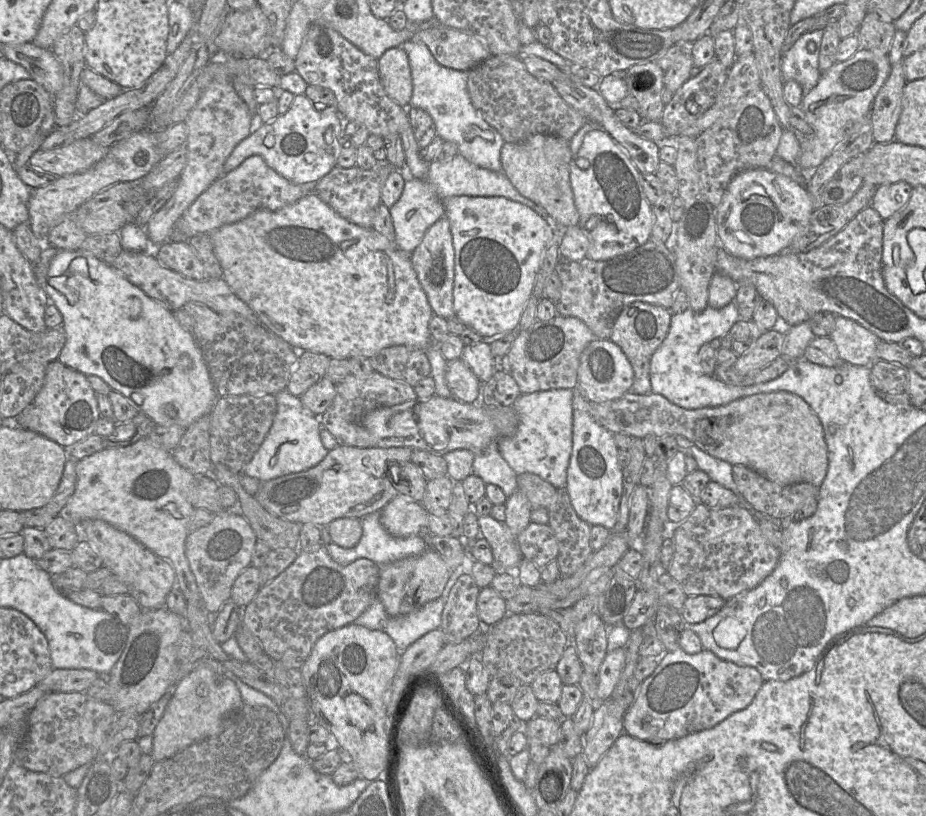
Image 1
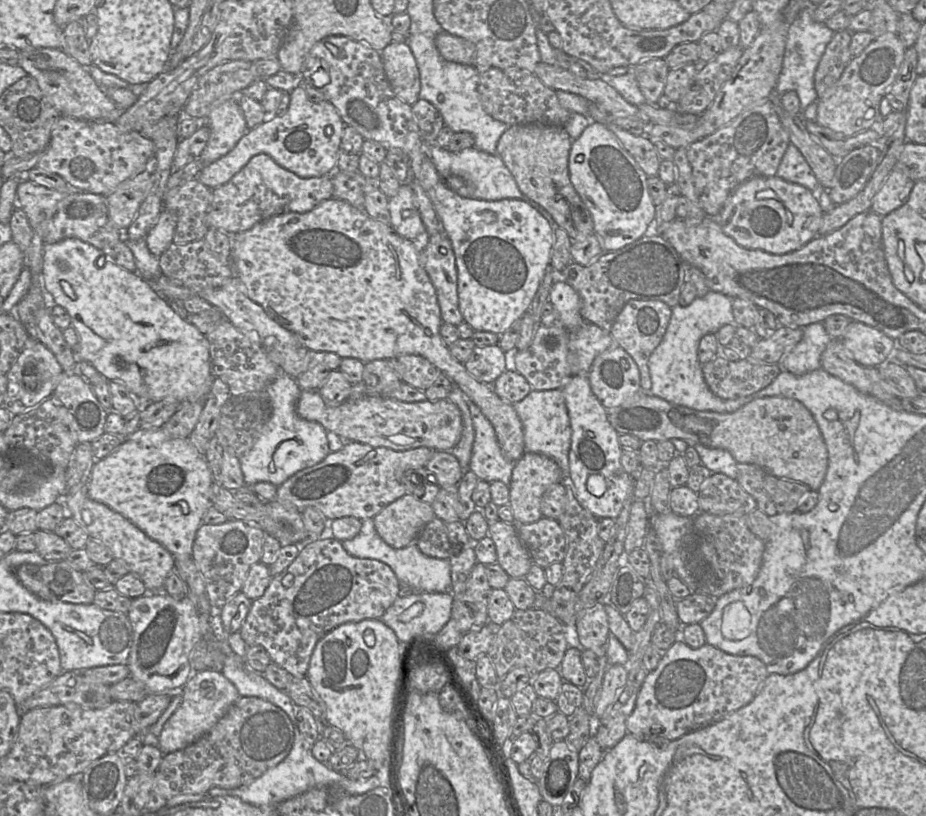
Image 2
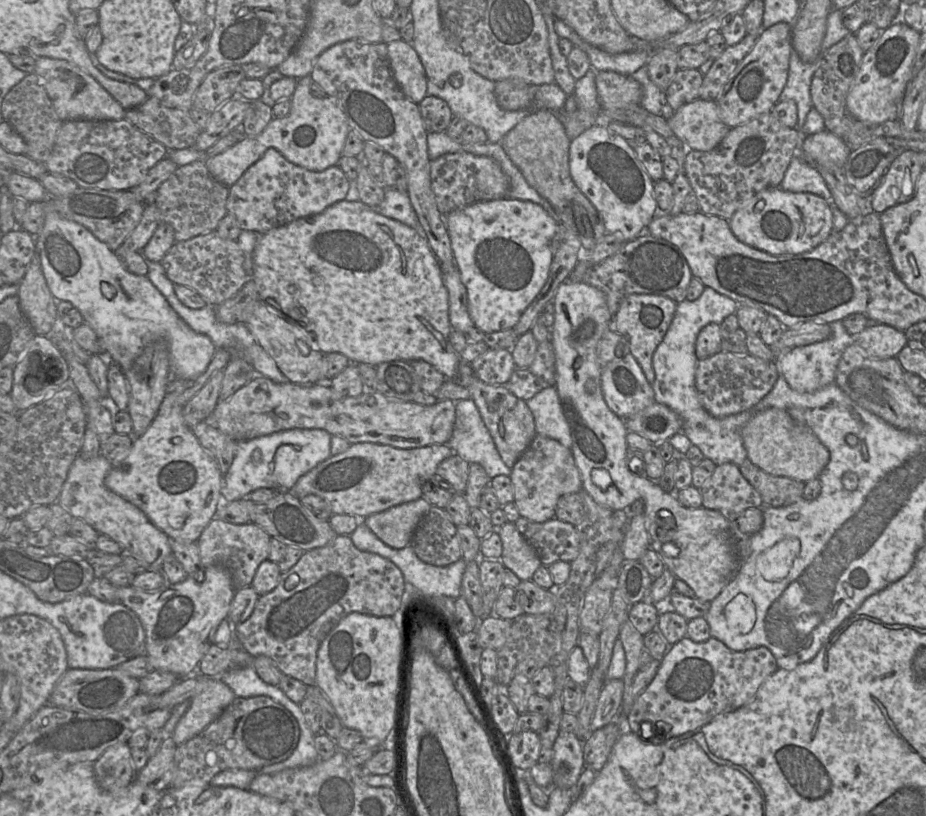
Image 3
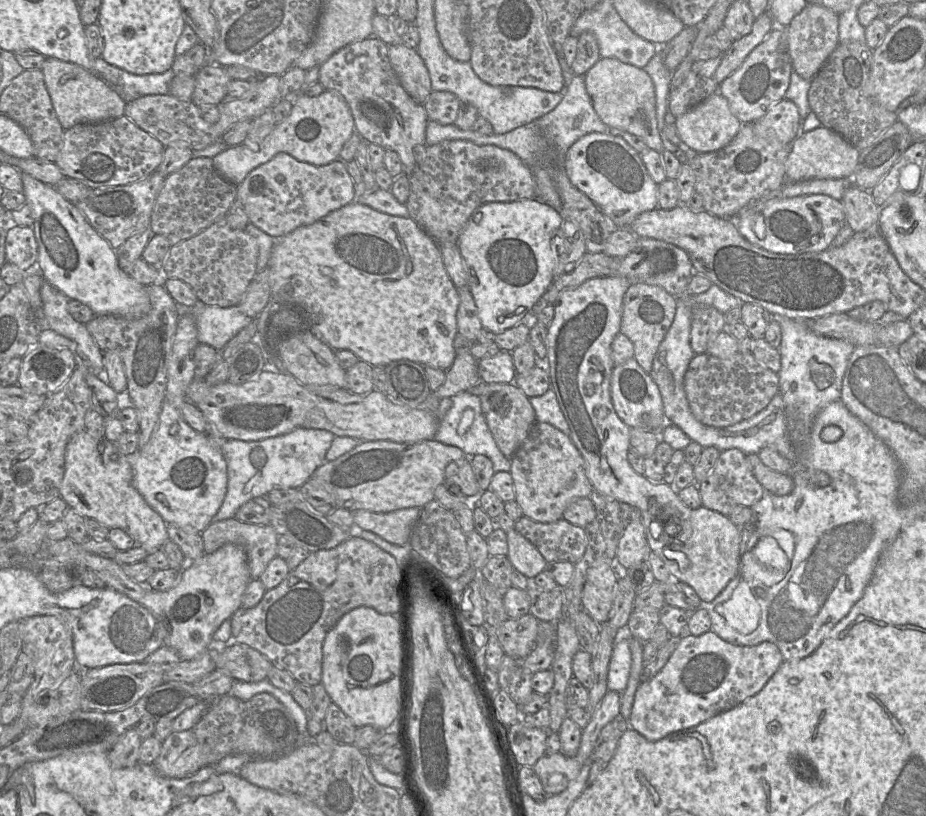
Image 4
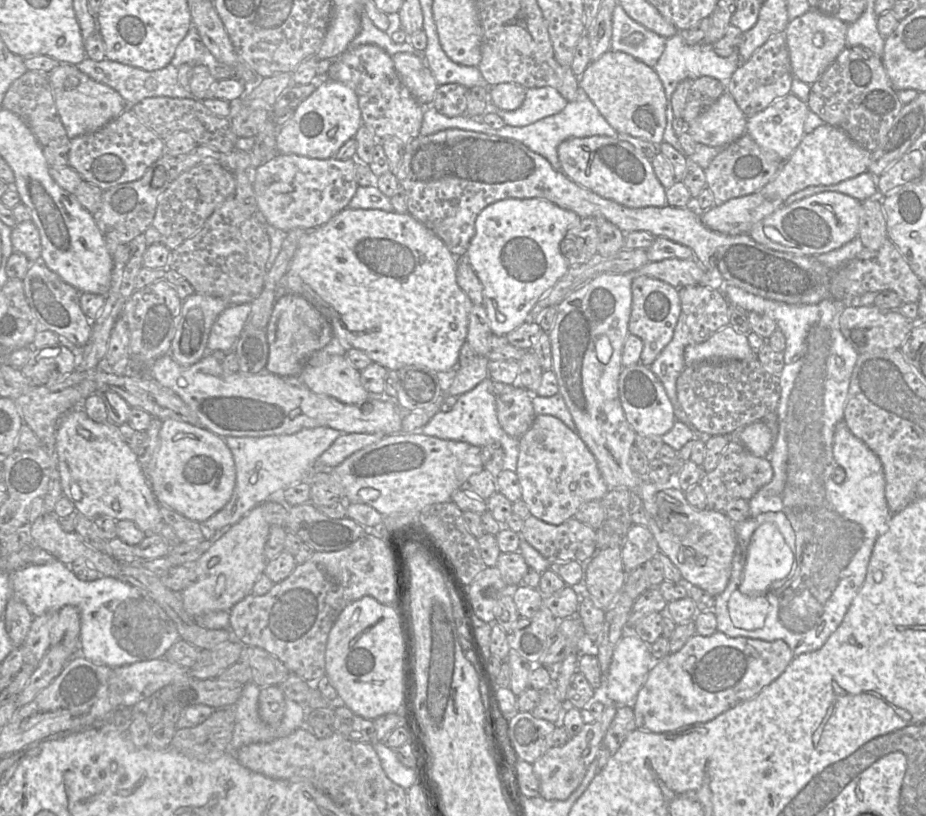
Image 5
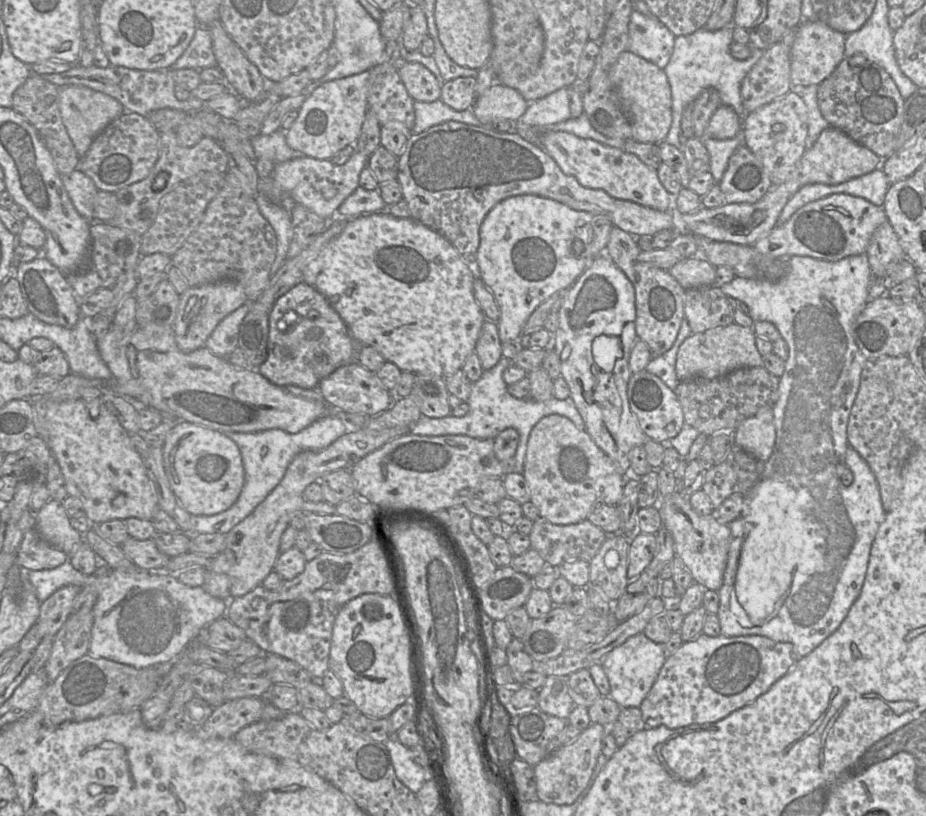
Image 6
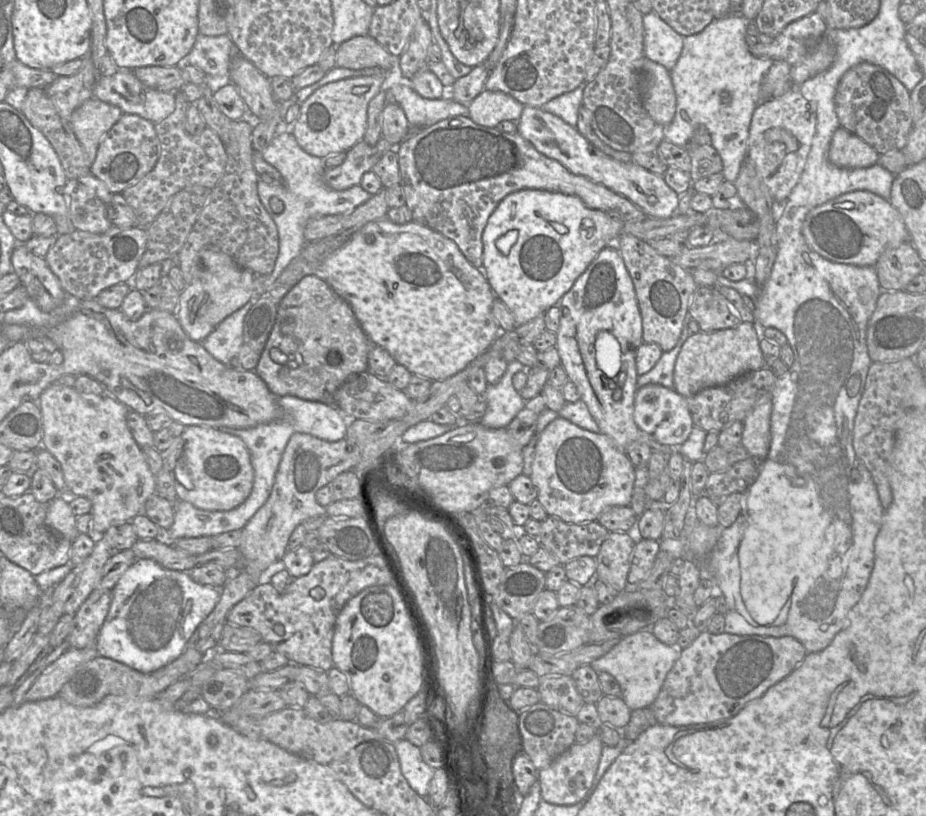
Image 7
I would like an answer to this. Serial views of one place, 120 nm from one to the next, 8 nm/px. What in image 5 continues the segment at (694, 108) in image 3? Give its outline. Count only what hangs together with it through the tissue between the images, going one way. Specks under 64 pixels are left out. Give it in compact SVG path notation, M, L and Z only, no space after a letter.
M728 92L688 123L687 133L698 144L724 148L747 130L747 116Z

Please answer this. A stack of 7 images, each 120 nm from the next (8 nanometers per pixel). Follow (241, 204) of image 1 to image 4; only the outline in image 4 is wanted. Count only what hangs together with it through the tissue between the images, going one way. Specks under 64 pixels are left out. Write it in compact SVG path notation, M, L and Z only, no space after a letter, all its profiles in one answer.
M281 152L246 176L237 186L237 200L243 204L252 224L274 238L282 238L354 202L355 184L346 162L340 159L315 166Z

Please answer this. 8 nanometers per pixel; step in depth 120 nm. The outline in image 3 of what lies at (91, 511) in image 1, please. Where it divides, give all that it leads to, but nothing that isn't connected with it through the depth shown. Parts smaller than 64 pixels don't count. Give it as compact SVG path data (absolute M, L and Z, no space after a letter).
M167 392L162 403L160 404L159 410L154 420L151 422L142 436L138 438L133 437L133 444L130 452L118 463L113 463L111 470L104 479L104 484L110 491L138 507L147 516L151 523L163 531L170 539L183 543L192 543L198 541L204 528L214 518L219 505L224 503L221 498L223 475L221 474L216 461L207 451L203 449L197 438L194 436L192 430L184 423L182 416L183 407L184 406L175 405L175 395L173 393Z

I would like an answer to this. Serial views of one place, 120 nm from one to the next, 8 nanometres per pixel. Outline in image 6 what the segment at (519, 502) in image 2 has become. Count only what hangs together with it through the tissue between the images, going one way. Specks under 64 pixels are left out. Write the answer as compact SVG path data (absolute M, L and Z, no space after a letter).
M551 414L541 418L531 430L524 461L523 476L529 487L530 501L539 510L540 517L547 519L553 524L562 525L578 523L582 520L587 519L590 512L598 504L608 504L617 506L618 502L622 497L623 487L628 477L628 475L626 475L619 468L616 462L611 457L609 457L601 448L597 446L597 444L593 441L591 436L586 431L579 430L569 418L560 414Z

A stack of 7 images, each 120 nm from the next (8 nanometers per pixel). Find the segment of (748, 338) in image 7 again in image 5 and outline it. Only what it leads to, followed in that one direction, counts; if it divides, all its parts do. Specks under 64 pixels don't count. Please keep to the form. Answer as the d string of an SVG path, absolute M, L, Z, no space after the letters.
M728 325L702 343L692 342L684 350L685 365L700 361L745 360L757 357L749 345L747 334Z

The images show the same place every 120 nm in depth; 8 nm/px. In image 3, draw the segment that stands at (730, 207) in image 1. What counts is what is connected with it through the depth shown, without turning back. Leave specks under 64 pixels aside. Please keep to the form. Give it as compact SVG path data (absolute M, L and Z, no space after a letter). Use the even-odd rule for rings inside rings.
M780 187L757 193L751 200L742 205L729 219L733 234L743 243L770 253L772 255L801 254L811 251L824 242L833 232L833 214L831 203L822 197L809 192L788 192ZM758 202L765 202L762 210L756 210Z

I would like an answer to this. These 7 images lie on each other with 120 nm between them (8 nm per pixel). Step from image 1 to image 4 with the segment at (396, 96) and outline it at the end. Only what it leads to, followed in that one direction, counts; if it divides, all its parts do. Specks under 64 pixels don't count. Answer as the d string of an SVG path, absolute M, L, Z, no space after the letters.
M402 42L389 45L389 59L407 93L423 104L432 92L428 69L417 50Z

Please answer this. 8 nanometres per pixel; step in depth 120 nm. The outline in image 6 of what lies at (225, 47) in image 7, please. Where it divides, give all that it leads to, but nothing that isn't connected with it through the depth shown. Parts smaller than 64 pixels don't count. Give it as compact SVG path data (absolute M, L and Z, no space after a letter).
M198 25L192 41L171 68L201 70L216 66L211 33L208 27Z

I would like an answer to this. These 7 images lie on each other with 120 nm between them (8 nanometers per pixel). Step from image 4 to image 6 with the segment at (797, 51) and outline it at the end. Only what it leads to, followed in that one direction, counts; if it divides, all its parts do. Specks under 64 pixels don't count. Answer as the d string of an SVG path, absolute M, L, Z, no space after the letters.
M802 20L795 29L790 47L792 86L819 85L826 79L845 57L846 34L836 31L819 20Z

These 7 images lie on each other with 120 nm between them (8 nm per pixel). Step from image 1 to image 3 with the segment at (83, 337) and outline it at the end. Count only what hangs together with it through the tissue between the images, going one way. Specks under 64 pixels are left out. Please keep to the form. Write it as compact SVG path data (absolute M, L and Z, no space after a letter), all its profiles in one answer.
M49 212L41 232L35 236L35 246L53 297L57 301L70 302L80 311L84 323L95 331L101 348L123 372L130 369L146 345L156 340L163 340L168 345L170 380L193 379L207 368L217 350L213 342L207 336L193 331L147 276L128 272L115 252L83 225L57 212Z

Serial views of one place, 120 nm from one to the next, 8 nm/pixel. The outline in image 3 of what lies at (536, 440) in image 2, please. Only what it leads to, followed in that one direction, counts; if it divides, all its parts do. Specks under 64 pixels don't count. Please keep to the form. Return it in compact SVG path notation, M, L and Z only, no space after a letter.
M555 387L543 389L527 400L526 404L534 417L536 434L556 440L564 447L571 449L570 428Z

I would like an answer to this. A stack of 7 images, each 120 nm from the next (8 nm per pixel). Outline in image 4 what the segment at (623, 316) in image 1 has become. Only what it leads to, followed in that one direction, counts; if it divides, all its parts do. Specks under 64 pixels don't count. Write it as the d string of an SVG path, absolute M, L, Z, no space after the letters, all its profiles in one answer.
M636 283L630 285L623 298L622 320L620 333L627 336L634 345L634 358L642 369L650 374L653 360L658 351L661 342L664 340L670 329L677 309L677 301L674 296L669 294L660 286L648 285L645 283Z

